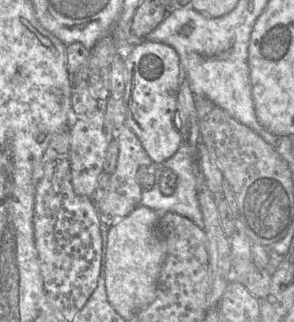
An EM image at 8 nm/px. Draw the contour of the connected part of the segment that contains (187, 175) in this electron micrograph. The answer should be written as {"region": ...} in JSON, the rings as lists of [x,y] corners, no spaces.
{"region":[[[181,144],[177,152],[163,164],[164,170],[173,171],[177,176],[173,195],[164,196],[159,184],[150,191],[142,191],[140,205],[157,214],[176,213],[194,222],[204,231],[204,221],[198,201],[198,178],[202,170],[198,162],[198,146]]]}

